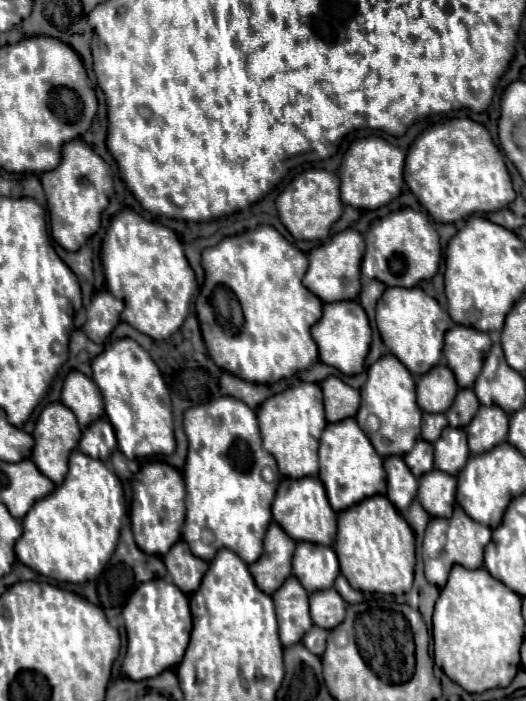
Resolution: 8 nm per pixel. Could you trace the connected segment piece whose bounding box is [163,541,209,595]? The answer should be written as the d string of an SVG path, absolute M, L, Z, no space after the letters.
M179 541L171 547L171 551L163 557L163 563L173 579L173 583L187 595L191 595L199 583L201 577L207 571L207 563L201 561L199 557L195 557L189 547L185 545L185 541Z

